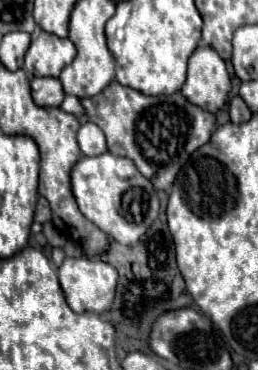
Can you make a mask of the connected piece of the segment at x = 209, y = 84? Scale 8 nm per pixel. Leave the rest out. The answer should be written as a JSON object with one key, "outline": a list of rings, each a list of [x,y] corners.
{"outline":[[[198,45],[198,49],[188,59],[182,95],[194,105],[216,113],[228,101],[228,91],[230,75],[224,59],[216,53],[216,49]]]}

